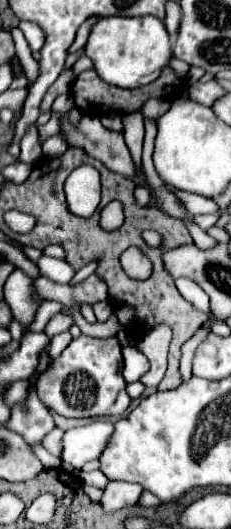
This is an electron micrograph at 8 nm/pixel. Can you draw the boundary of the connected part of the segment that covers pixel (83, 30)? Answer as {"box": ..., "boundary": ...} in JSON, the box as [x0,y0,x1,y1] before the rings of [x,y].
{"box":[68,17,99,54],"boundary":[[[91,17],[87,19],[78,29],[75,41],[73,45],[69,48],[68,54],[73,54],[77,52],[80,48],[82,48],[88,39],[89,33],[91,31],[92,26],[99,20],[99,17]]]}

